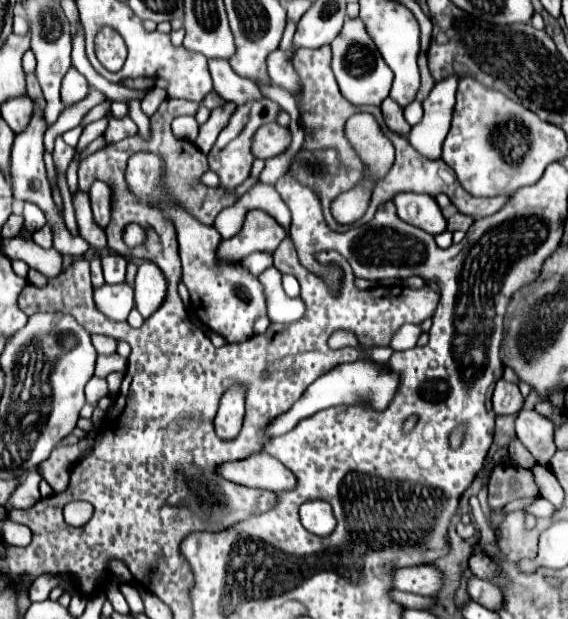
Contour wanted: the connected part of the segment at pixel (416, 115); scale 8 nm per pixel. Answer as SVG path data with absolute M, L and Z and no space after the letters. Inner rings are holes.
M416 100L410 104L410 108L404 108L404 118L408 120L408 124L410 124L410 126L418 124L418 122L422 120L422 116L424 116L422 104L420 104L420 102L416 102Z

